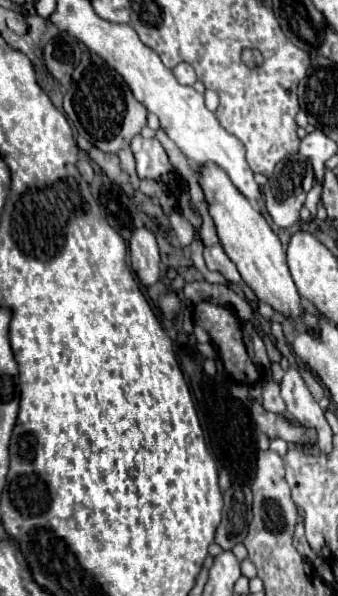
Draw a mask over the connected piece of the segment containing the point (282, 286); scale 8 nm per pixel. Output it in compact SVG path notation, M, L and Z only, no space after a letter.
M204 165L202 169L200 185L206 193L206 201L210 205L210 215L216 223L220 243L232 263L238 267L242 279L246 285L256 293L256 297L264 303L268 303L276 313L282 313L284 317L302 317L304 305L302 297L292 281L290 269L286 265L286 251L282 249L282 243L278 235L270 229L266 219L250 205L250 201L232 185L228 175L216 167L216 165Z

